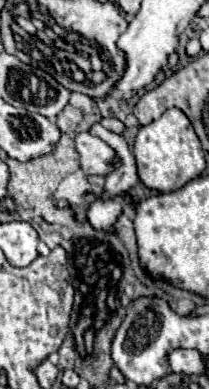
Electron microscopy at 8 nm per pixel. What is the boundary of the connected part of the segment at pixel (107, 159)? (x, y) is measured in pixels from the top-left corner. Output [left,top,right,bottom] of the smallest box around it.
[76,132,118,176]

